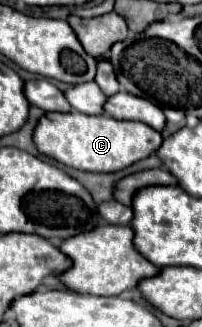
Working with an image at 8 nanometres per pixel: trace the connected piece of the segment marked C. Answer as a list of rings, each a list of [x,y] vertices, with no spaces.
[[[45,112],[35,126],[35,146],[65,166],[89,172],[115,172],[149,156],[161,146],[163,138],[157,130],[143,122],[115,120],[109,116],[87,116],[81,112]]]

